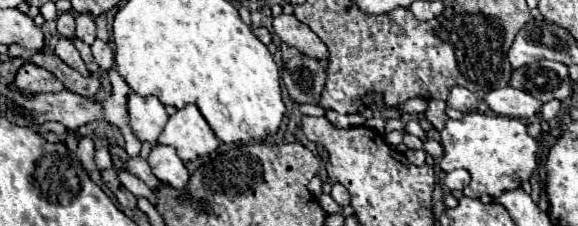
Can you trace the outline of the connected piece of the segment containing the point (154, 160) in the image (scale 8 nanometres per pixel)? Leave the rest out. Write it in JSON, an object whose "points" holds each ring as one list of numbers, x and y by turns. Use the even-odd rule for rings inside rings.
{"points":[[156,145,148,155,148,165,162,183,168,183,176,189,182,189,188,183,190,173,176,155,176,149,170,145]]}

